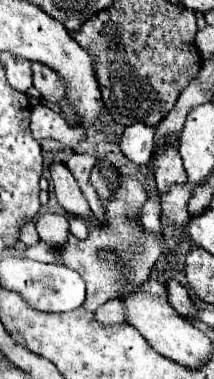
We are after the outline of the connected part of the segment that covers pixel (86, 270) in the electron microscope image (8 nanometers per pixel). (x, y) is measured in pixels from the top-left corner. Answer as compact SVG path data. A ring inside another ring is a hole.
M100 162L94 164L90 172L90 182L98 190L98 196L106 208L106 218L110 224L108 228L106 226L90 228L88 240L78 240L70 234L66 248L58 250L64 264L76 270L86 282L84 308L92 312L112 298L124 298L126 294L132 294L150 276L158 258L168 256L172 252L162 234L152 234L144 230L144 226L140 224L142 206L146 202L146 190L142 182L136 176L126 176L122 172L116 178L118 178L118 186L110 188L106 182L106 176L102 174L102 164ZM100 252L118 252L118 254L116 254L116 260L104 260L100 258Z

